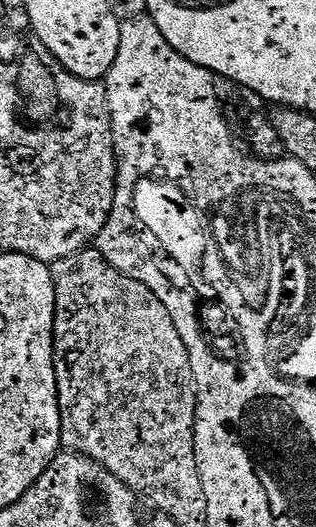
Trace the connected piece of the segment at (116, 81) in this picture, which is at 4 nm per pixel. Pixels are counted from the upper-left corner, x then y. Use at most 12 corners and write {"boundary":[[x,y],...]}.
{"boundary":[[125,20],[104,80],[118,167],[214,167],[213,73]]}

